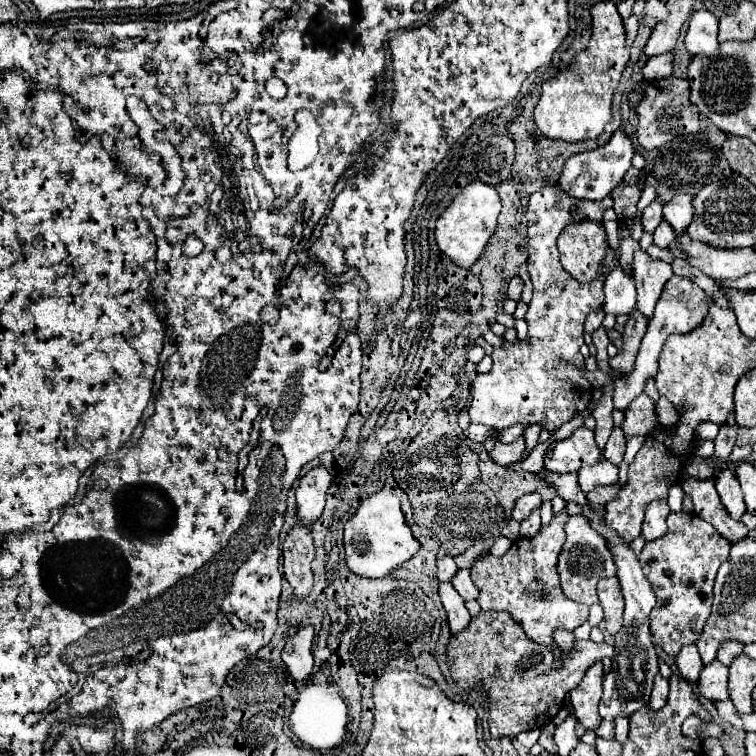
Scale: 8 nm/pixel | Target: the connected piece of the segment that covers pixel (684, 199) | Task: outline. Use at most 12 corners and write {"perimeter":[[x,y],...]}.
{"perimeter":[[675,195],[663,217],[681,233],[693,221],[693,197]]}

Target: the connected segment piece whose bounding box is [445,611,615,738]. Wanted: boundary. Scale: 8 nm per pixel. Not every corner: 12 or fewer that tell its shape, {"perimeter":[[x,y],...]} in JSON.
{"perimeter":[[505,611],[449,637],[461,691],[489,697],[492,738],[547,725],[613,645],[575,641],[561,669]]}

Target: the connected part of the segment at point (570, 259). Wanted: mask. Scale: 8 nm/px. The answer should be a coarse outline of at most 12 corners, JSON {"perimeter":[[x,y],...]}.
{"perimeter":[[573,213],[557,239],[561,265],[577,281],[603,271],[603,223]]}

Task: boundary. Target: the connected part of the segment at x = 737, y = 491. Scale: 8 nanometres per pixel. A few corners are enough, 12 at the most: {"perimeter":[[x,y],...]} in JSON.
{"perimeter":[[731,469],[715,477],[721,503],[733,519],[747,511]]}

